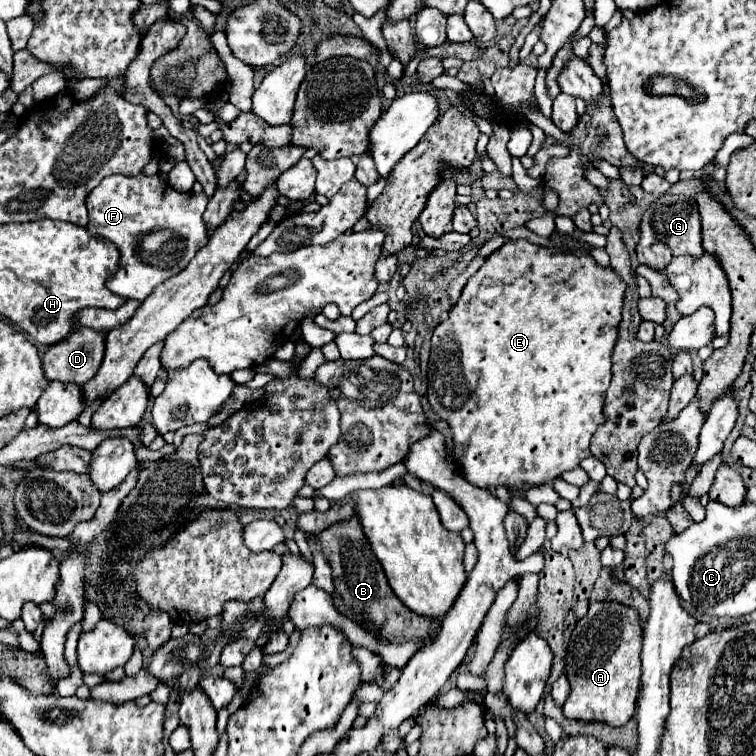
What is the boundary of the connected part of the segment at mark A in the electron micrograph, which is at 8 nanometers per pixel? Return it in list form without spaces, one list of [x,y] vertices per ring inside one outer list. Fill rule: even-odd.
[[[592,601],[588,613],[574,625],[566,653],[566,675],[570,681],[570,695],[564,703],[564,715],[568,719],[604,721],[620,727],[628,723],[636,711],[640,693],[640,651],[642,651],[642,625],[638,611],[618,601]]]

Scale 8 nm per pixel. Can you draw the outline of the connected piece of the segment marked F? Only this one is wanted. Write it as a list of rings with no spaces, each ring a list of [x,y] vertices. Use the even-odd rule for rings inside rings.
[[[110,175],[104,177],[98,187],[90,191],[86,197],[88,205],[88,231],[98,237],[106,237],[112,241],[120,251],[120,267],[116,275],[106,281],[106,287],[124,297],[144,301],[156,285],[168,281],[170,277],[178,275],[190,259],[208,243],[208,233],[202,221],[202,213],[208,205],[208,197],[204,193],[180,193],[166,185],[158,175],[154,177],[124,177],[124,175]],[[154,231],[172,231],[174,245],[138,245],[144,235]]]

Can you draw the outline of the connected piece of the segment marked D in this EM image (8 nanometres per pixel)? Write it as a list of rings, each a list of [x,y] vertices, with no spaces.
[[[80,329],[72,333],[60,345],[52,345],[44,357],[44,373],[50,381],[68,381],[76,385],[84,385],[90,381],[104,355],[104,333],[92,329]]]

